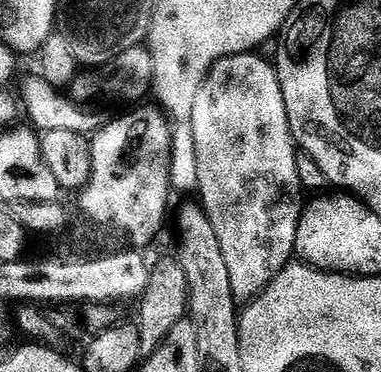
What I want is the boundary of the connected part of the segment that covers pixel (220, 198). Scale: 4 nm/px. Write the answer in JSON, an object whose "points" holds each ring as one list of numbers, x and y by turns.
{"points":[[253,51,223,57,208,72,198,99,194,99,198,201,210,223,214,223,214,235,218,235,226,268,230,270,230,287,240,303,254,300,293,260,299,219,306,206,296,166,298,146,286,115,286,99,282,99,275,64,260,55]]}

